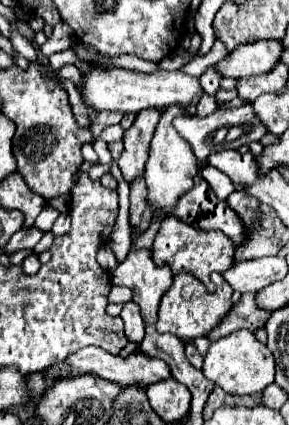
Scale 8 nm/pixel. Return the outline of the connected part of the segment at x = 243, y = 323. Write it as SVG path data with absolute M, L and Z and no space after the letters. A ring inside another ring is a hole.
M243 293L241 301L231 307L231 311L221 319L221 323L207 335L207 339L213 343L233 331L247 329L247 331L257 331L265 327L267 319L271 317L271 311L263 311L257 301L257 293Z

